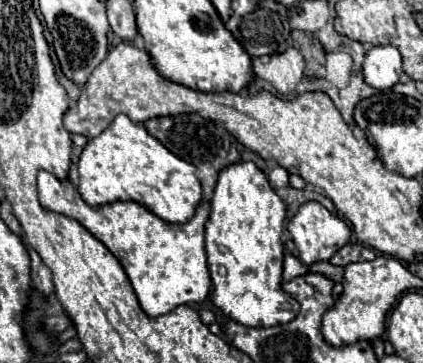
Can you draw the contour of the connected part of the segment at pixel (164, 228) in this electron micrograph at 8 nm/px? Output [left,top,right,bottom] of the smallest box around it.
[39,171,211,317]

